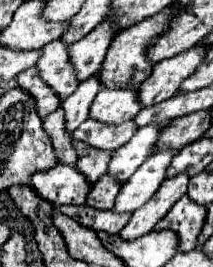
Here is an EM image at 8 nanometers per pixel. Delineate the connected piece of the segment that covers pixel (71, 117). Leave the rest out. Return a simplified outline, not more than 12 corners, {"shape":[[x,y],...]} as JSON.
{"shape":[[99,74],[63,100],[67,132],[87,116],[99,92]]}

